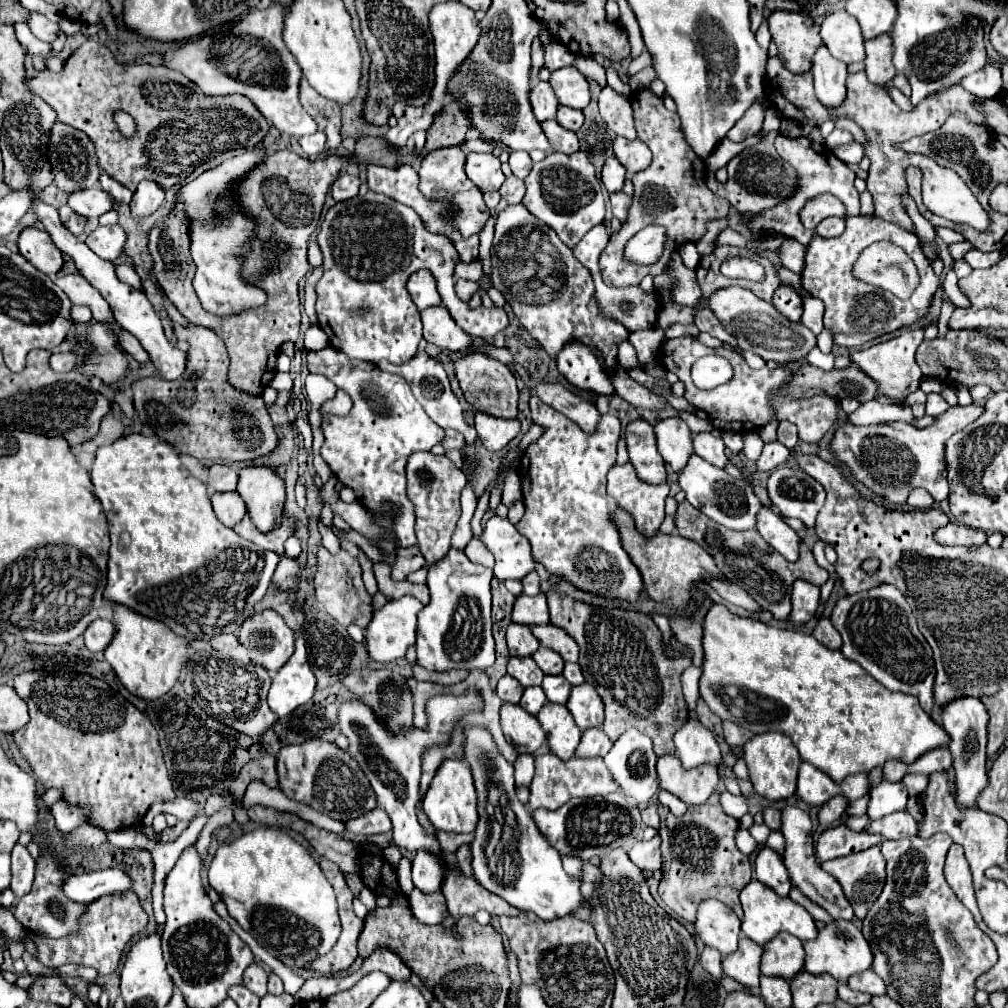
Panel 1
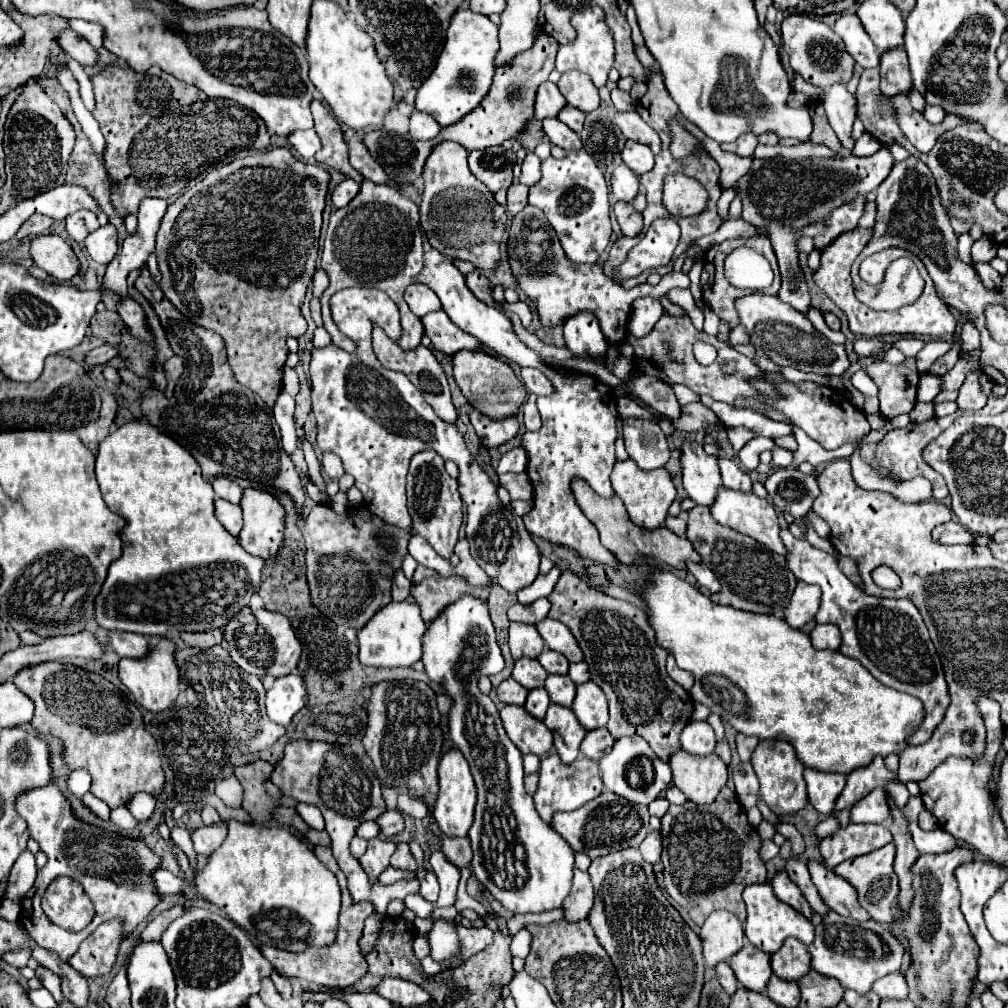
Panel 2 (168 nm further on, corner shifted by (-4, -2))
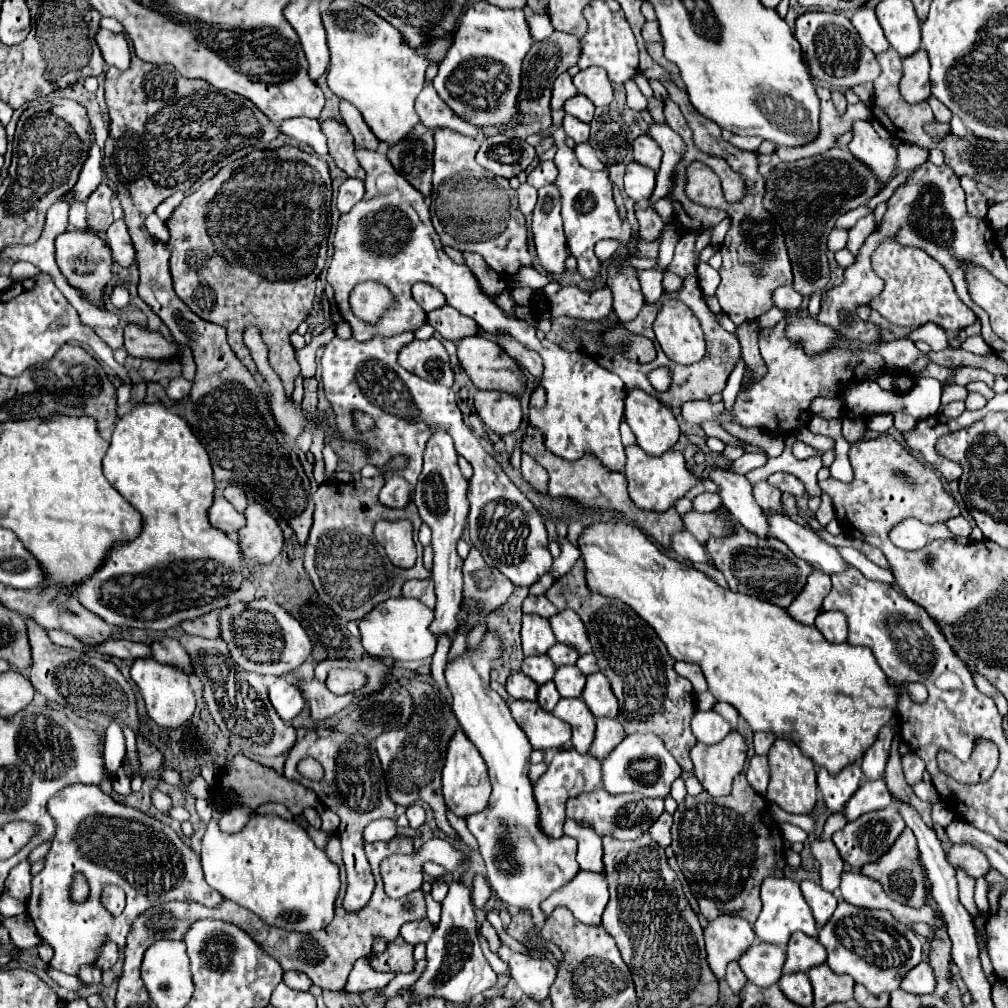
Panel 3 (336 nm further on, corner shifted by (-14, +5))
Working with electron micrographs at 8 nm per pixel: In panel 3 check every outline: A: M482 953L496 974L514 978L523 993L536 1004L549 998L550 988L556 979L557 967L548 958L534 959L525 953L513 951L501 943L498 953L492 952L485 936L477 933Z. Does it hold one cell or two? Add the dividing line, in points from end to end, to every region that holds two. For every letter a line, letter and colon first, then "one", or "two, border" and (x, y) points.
A: two, border (497, 953), (508, 965), (511, 977)

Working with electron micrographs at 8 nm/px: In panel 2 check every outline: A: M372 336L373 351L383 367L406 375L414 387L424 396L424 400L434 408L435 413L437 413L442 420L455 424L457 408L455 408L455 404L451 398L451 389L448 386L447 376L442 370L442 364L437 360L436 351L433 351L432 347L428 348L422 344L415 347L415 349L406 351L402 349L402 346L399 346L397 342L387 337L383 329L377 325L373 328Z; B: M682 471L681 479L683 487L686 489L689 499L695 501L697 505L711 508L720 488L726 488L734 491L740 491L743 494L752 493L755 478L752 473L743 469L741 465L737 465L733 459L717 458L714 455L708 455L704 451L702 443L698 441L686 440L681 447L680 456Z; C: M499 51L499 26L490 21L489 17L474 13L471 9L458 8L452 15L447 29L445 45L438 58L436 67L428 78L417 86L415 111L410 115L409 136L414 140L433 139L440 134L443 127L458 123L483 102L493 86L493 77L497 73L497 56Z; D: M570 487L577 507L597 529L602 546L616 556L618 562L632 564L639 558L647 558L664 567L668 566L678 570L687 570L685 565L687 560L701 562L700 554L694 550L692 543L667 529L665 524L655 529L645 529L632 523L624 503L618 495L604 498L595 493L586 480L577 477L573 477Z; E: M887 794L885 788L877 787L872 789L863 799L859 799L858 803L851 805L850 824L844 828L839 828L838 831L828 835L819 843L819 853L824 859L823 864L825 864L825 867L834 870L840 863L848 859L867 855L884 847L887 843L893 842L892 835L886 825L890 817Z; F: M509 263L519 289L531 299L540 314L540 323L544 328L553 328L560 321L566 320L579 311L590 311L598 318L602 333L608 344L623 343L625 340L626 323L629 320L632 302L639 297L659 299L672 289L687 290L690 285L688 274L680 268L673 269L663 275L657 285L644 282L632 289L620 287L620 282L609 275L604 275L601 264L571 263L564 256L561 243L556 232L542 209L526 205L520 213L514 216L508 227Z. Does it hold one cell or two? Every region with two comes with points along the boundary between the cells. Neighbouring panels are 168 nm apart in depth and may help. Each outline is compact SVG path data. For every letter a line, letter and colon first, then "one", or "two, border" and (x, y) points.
A: one
B: two, border (718, 458), (717, 464), (723, 485)
C: two, border (415, 110), (431, 114), (442, 128)
D: one
E: two, border (850, 824), (852, 822), (885, 824)
F: one

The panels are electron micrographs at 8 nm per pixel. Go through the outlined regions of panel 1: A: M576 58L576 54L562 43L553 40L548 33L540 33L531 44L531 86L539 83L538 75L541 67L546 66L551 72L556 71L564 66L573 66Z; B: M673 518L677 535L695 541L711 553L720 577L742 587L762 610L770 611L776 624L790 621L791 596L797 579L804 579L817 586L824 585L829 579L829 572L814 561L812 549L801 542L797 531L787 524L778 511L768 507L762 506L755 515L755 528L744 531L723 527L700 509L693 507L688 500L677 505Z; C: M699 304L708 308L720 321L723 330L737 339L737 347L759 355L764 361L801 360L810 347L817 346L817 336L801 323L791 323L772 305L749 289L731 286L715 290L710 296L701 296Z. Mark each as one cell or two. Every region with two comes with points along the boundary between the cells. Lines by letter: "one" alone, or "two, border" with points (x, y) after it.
A: two, border (540, 36), (543, 51), (545, 65)
B: two, border (755, 527), (757, 533), (771, 547), (792, 561), (798, 556), (798, 545), (801, 542)
C: one

